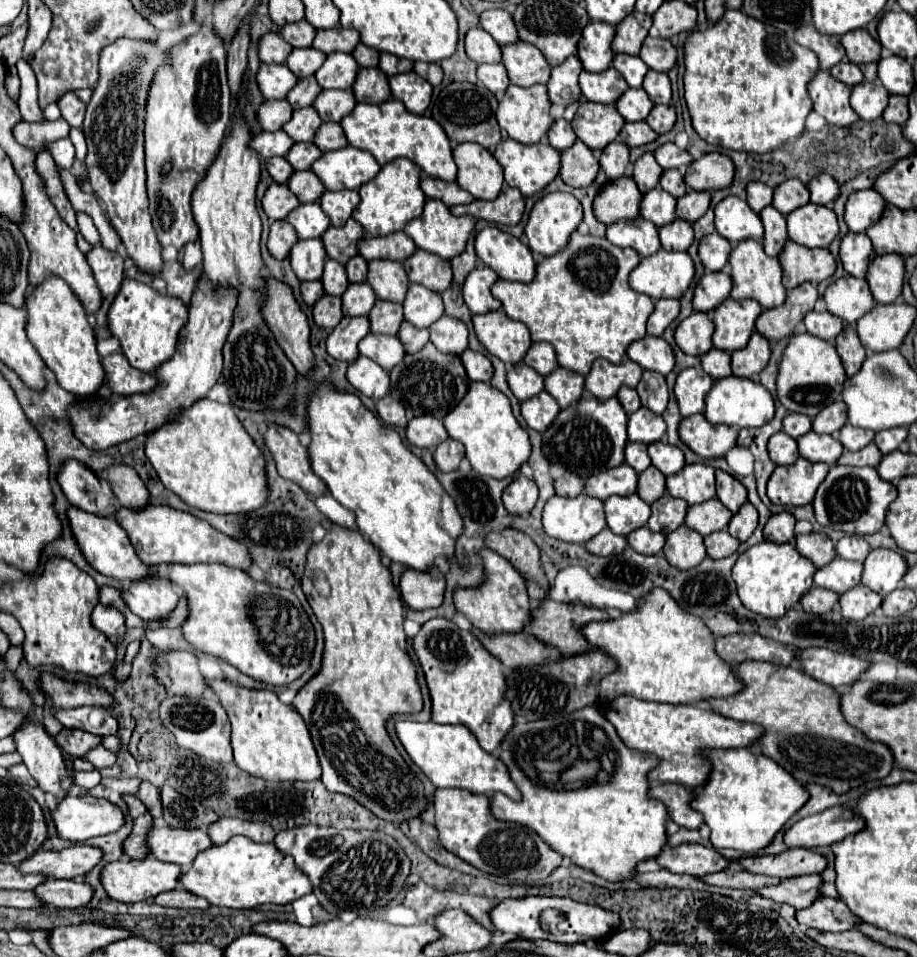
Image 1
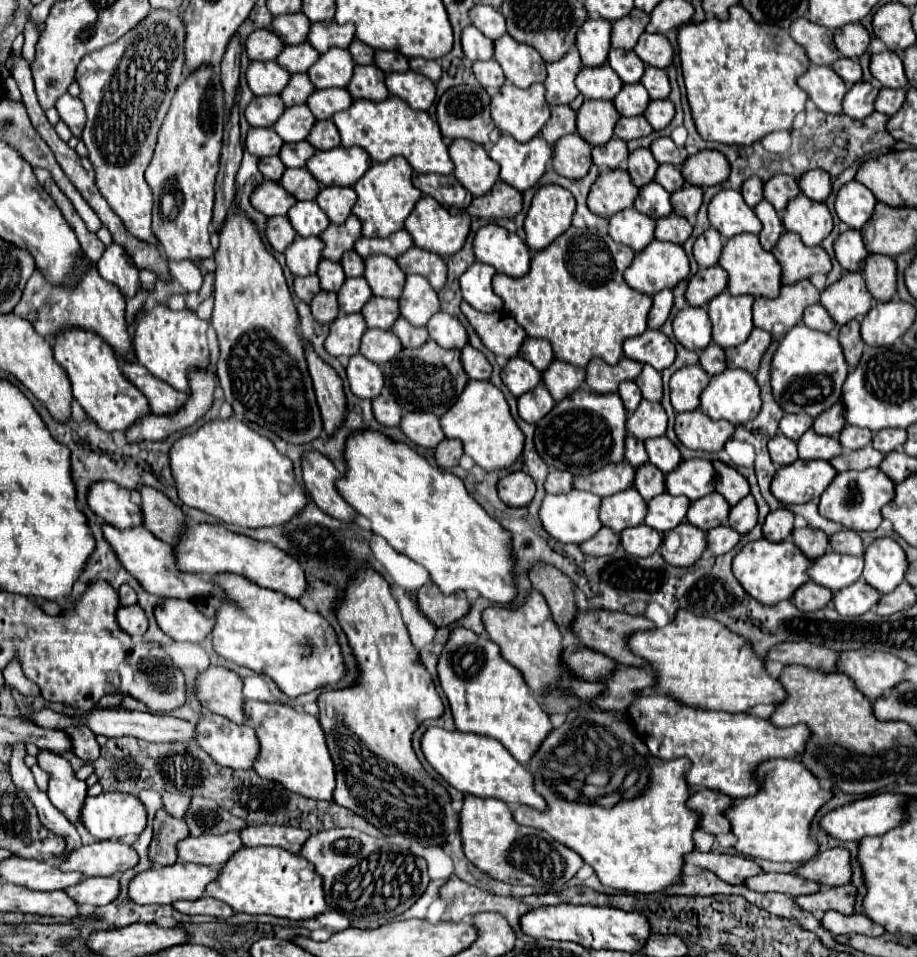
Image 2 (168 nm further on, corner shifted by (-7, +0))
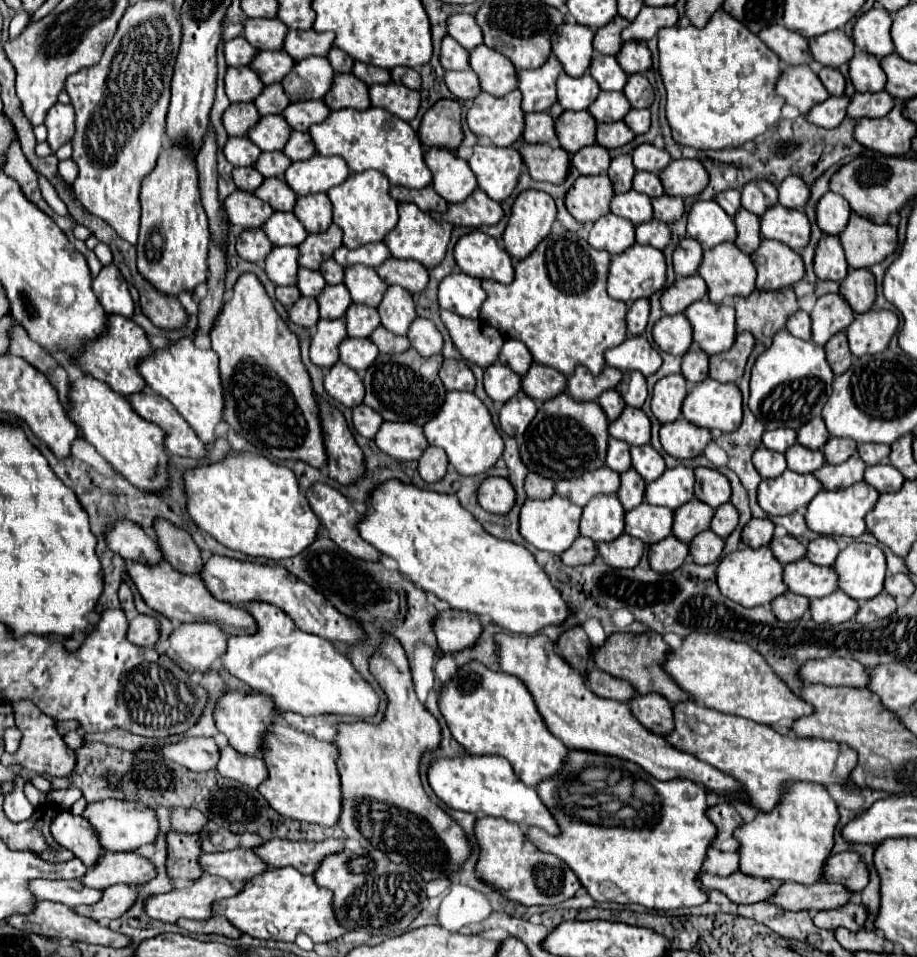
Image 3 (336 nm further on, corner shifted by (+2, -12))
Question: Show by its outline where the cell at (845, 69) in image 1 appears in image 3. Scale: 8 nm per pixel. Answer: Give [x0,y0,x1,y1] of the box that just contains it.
[819,67,845,95]

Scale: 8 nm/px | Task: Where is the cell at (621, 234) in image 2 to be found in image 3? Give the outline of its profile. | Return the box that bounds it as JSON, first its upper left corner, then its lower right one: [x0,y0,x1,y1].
[589,213,635,255]

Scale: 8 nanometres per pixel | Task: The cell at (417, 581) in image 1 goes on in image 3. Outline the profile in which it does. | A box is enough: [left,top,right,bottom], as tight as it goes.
[433,609,483,653]

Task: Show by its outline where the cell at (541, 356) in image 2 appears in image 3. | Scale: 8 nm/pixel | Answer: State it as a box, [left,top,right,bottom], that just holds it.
[499,339,531,375]

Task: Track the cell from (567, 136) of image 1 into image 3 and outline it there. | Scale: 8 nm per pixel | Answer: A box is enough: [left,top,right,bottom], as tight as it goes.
[523,113,557,145]

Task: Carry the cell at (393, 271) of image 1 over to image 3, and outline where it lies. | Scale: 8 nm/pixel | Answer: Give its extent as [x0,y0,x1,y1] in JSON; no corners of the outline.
[345,265,387,307]

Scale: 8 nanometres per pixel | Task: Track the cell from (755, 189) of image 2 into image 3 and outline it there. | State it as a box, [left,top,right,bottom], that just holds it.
[713,189,741,217]

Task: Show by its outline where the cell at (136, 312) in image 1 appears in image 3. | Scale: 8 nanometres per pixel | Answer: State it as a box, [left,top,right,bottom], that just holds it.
[139,337,223,443]

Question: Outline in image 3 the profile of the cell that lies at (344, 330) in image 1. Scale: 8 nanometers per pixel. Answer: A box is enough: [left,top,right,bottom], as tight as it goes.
[311,319,347,369]

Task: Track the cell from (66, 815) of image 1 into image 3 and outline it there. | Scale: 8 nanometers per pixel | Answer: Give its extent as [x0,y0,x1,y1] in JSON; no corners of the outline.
[83,799,159,851]

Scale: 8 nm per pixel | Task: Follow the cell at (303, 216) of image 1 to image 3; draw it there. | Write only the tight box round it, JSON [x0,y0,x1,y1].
[261,211,307,245]

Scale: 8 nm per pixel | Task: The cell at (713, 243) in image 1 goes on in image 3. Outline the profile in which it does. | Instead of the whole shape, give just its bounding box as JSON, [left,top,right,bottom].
[673,239,703,277]

